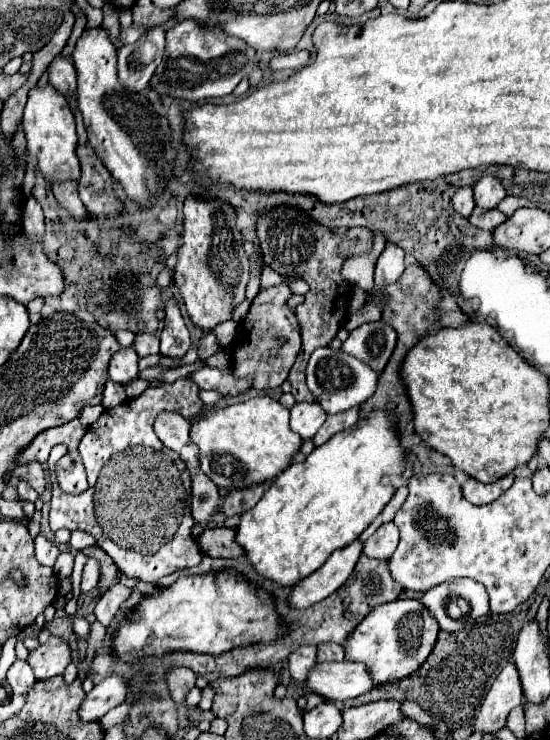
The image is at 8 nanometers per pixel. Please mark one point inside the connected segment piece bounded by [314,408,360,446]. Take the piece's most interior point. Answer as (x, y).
(336, 423)

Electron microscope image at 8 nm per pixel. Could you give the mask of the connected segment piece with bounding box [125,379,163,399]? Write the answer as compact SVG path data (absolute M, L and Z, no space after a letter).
M135 379L126 386L126 395L128 399L139 396L146 388L149 386L157 386L163 383L158 380L143 380L143 379Z

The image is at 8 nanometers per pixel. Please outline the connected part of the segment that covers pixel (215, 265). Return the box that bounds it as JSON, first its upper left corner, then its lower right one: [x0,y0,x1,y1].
[174,200,248,332]

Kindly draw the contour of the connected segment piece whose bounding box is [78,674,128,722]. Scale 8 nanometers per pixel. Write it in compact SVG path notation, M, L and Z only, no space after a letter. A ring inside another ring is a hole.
M112 674L100 684L96 684L92 692L86 694L78 710L78 716L82 722L98 722L108 710L126 702L126 696L128 696L128 684L118 674Z

